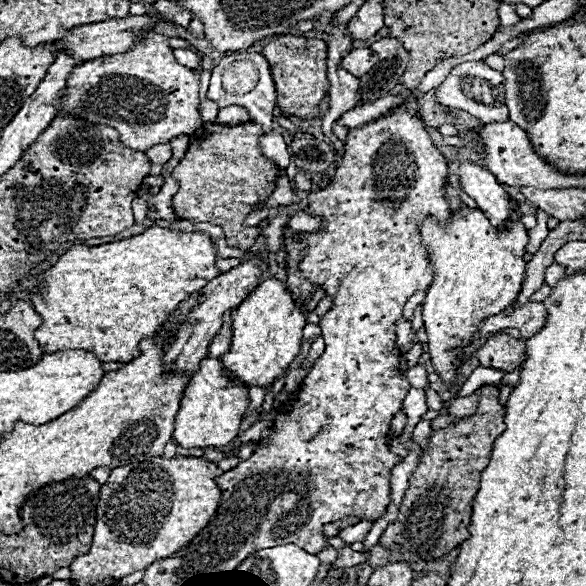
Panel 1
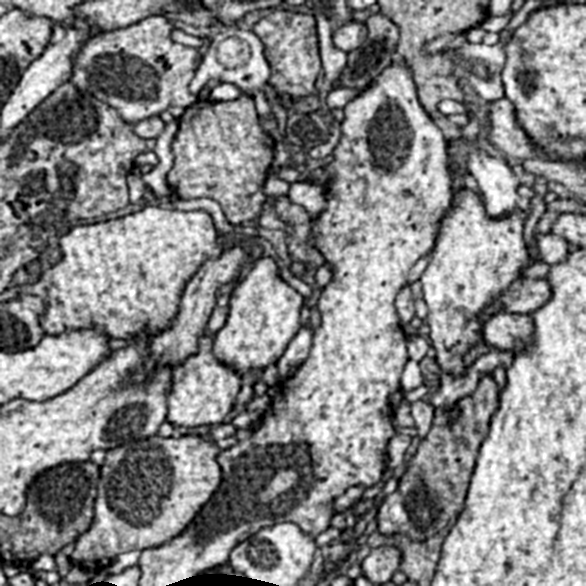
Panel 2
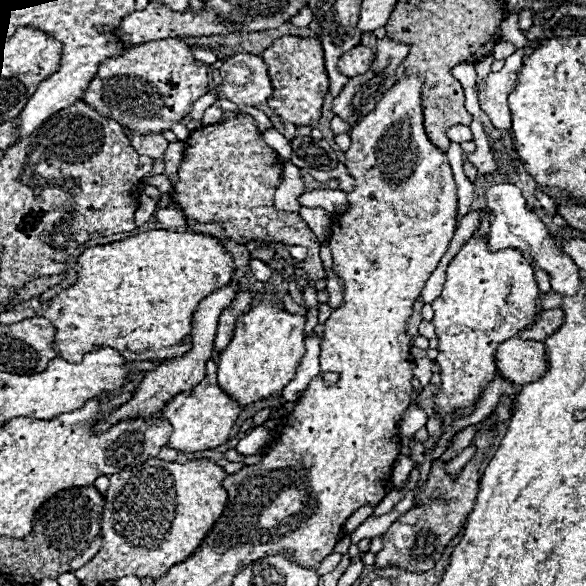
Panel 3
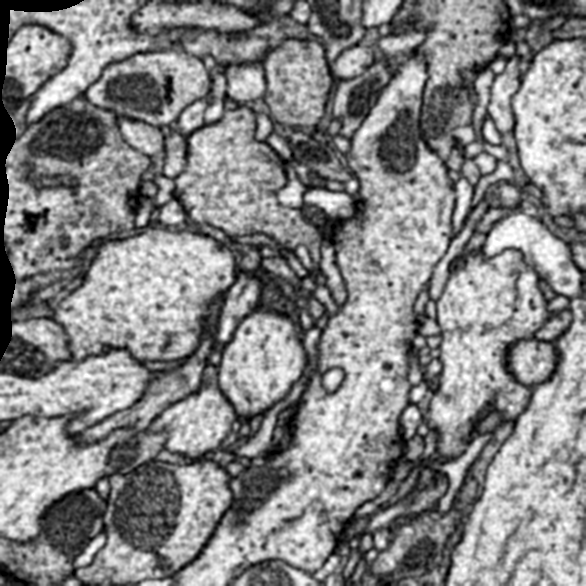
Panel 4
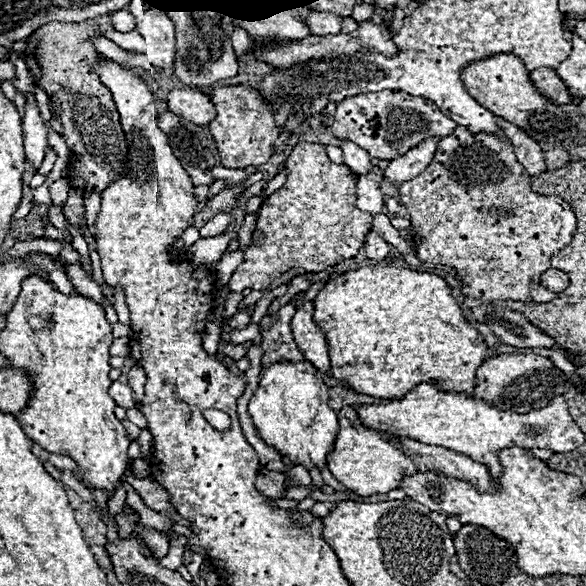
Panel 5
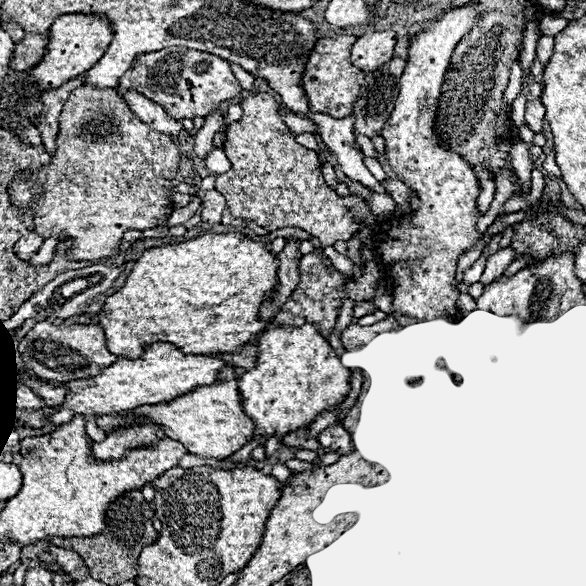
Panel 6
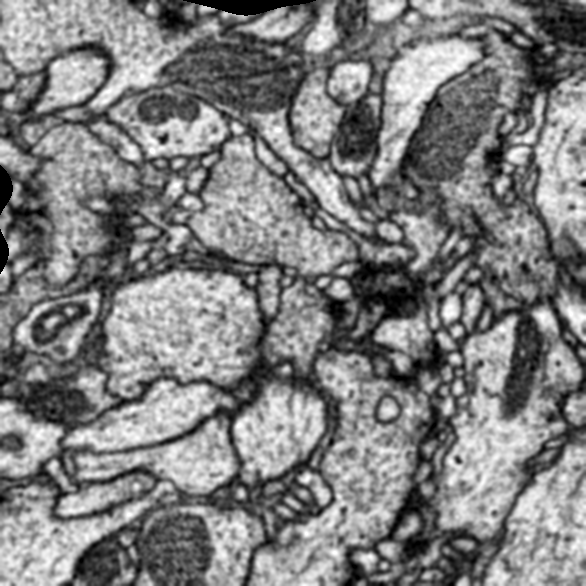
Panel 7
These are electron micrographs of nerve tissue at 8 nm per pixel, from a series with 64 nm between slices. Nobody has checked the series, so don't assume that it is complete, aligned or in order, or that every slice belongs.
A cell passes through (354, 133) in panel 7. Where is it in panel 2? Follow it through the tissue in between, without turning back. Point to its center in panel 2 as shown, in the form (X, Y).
(364, 64)

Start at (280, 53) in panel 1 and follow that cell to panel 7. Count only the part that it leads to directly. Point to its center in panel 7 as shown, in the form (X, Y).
(314, 119)

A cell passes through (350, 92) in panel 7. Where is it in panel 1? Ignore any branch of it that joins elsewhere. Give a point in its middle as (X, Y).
(360, 61)

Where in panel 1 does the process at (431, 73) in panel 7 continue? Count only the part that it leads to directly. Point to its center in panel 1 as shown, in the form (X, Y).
(328, 458)

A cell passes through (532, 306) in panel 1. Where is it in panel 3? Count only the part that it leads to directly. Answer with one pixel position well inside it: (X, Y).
(548, 322)

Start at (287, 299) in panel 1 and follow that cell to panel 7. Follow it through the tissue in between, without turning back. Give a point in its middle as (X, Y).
(278, 430)

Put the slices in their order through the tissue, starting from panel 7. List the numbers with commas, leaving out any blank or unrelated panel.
7, 6, 5, 4, 3, 2, 1

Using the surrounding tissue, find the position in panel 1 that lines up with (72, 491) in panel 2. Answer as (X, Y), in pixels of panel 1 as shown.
(75, 512)

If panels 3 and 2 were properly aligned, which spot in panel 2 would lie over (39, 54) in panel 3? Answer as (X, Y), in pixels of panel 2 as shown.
(32, 33)

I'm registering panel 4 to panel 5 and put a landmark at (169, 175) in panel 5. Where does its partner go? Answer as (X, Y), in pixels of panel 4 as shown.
(376, 130)

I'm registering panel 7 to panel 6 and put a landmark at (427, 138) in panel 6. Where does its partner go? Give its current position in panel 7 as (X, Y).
(407, 170)

